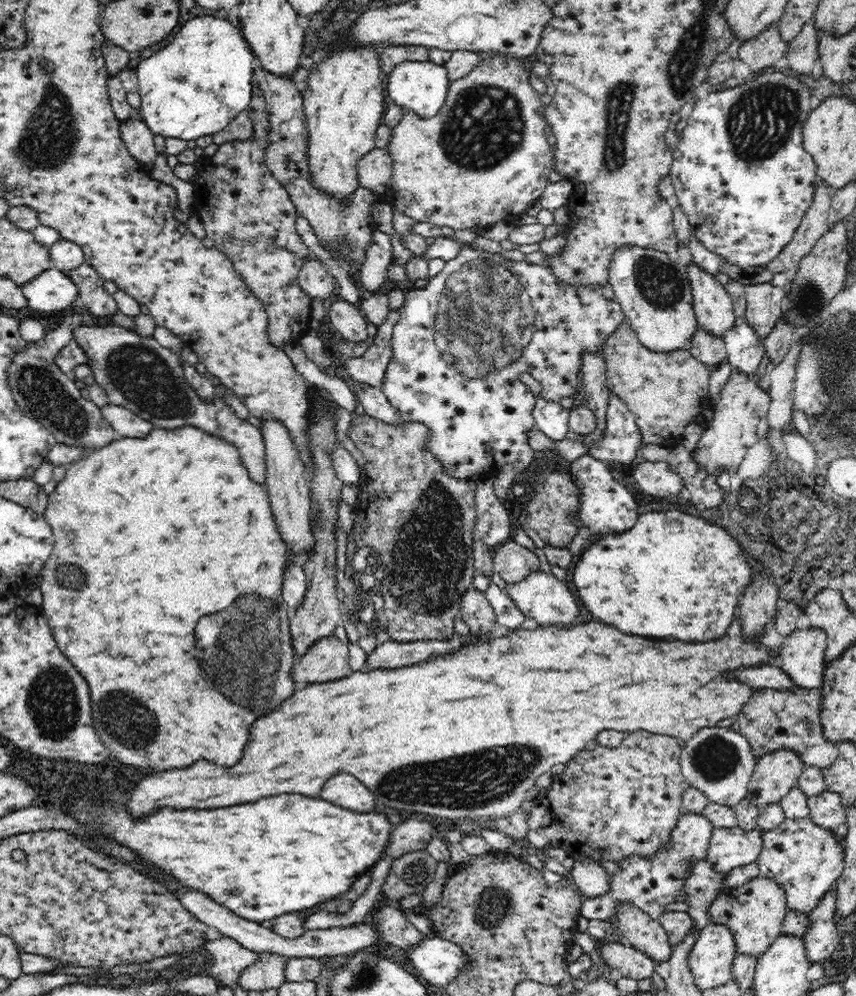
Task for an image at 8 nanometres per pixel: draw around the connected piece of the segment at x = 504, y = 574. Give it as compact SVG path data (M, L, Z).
M508 540L495 548L493 570L507 584L516 584L531 572L540 570L540 559L528 548Z

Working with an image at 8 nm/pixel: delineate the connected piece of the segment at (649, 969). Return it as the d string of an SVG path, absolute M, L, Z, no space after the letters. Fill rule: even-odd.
M602 942L598 944L597 957L611 968L619 970L624 978L634 980L652 979L659 962L645 956L634 946L625 946L619 942Z

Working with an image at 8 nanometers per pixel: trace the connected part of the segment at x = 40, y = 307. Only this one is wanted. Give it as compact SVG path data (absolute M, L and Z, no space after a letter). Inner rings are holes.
M50 267L22 286L28 307L40 312L60 311L79 300L79 287L70 275Z

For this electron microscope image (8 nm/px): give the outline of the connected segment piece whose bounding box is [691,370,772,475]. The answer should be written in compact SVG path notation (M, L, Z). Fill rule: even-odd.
M733 370L732 376L720 391L718 402L712 408L711 423L705 427L696 450L691 453L694 461L698 461L700 469L710 475L716 475L718 468L725 468L729 474L734 468L738 468L751 446L757 445L770 434L771 429L767 421L770 400L770 391L764 391L758 385L756 375L747 376Z

